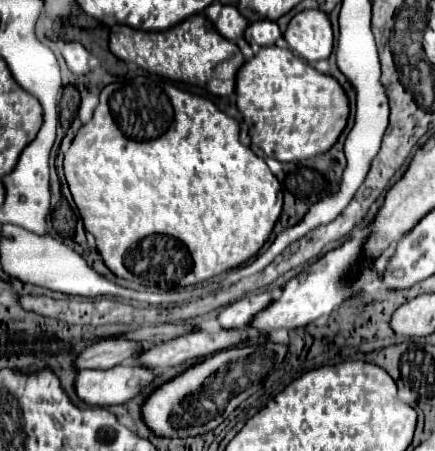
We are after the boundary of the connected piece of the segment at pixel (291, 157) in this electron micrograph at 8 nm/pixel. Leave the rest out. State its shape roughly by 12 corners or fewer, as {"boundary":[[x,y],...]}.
{"boundary":[[264,47],[236,77],[252,143],[326,153],[350,105],[332,75]]}

